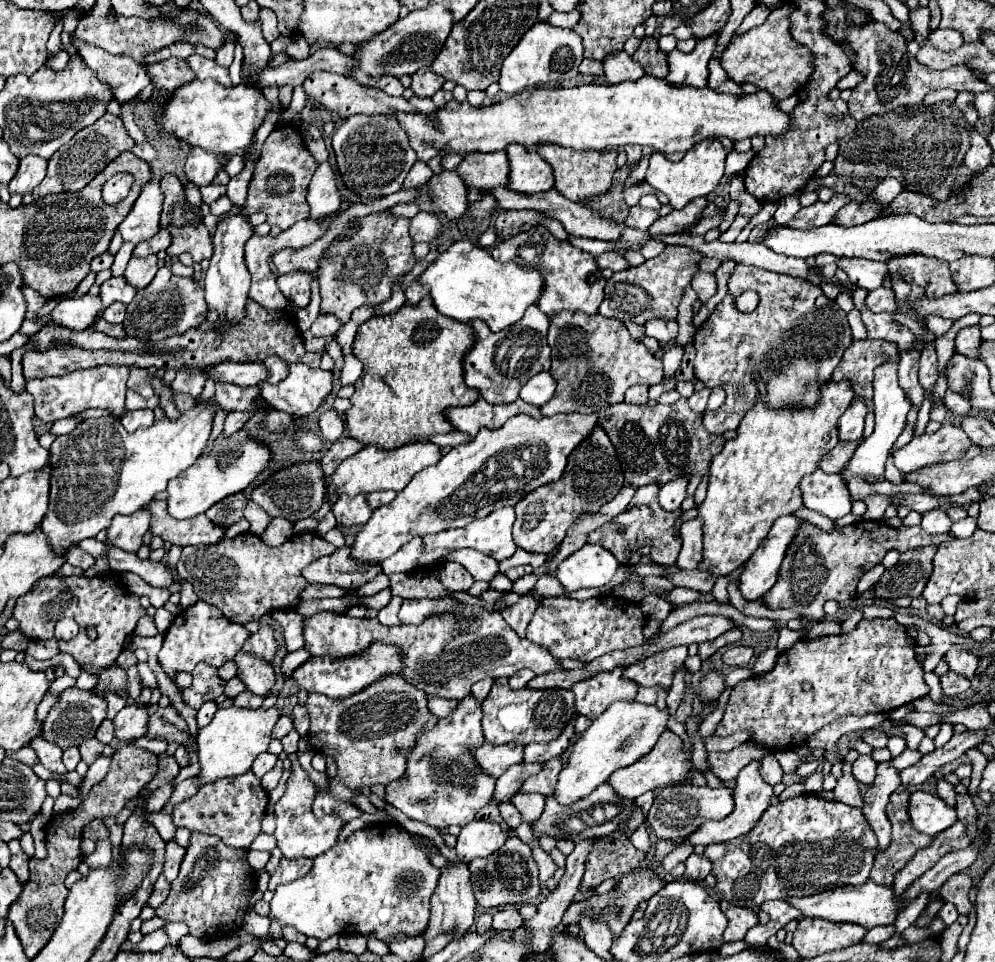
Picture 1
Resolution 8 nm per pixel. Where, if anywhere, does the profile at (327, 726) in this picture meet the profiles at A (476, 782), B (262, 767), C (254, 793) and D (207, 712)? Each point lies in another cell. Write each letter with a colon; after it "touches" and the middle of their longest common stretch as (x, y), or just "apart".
A: touches (411, 752)
B: apart
C: apart
D: apart

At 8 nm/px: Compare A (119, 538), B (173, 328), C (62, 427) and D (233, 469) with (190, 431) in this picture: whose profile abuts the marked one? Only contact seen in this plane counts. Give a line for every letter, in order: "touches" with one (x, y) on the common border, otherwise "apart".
A: touches (123, 514)
B: apart
C: touches (70, 431)
D: touches (181, 472)

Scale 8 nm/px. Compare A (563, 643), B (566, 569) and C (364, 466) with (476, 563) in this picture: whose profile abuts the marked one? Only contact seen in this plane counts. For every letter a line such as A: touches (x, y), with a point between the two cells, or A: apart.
A: apart
B: apart
C: apart

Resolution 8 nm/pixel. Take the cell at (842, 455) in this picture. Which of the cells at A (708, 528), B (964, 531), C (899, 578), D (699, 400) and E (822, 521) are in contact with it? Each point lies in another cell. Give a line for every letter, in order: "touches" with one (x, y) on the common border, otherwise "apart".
A: touches (825, 455)
B: apart
C: apart
D: apart
E: apart

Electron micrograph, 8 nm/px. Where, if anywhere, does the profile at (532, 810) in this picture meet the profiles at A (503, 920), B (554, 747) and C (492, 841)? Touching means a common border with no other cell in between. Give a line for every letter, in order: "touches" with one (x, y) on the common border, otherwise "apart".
A: apart
B: apart
C: apart

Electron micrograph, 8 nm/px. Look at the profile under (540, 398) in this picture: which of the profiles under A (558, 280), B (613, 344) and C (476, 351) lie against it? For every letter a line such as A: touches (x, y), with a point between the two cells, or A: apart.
A: apart
B: touches (555, 388)
C: touches (529, 379)

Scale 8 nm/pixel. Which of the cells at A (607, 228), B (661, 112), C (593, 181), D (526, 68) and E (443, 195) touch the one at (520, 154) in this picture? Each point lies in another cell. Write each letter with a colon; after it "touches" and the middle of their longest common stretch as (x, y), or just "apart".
A: touches (527, 194)
B: touches (515, 143)
C: touches (544, 160)
D: apart
E: apart

